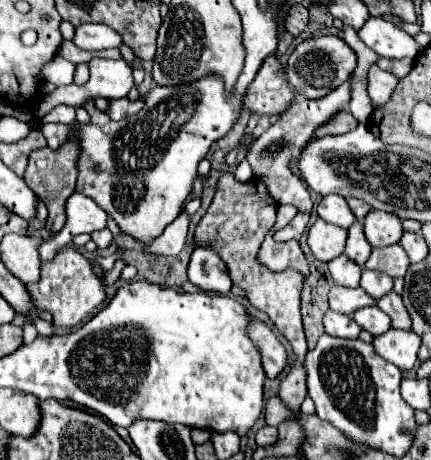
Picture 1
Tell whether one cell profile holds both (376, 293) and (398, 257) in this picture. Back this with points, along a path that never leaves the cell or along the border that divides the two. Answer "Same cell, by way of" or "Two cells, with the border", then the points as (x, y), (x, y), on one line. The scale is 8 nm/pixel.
Two cells, with the border (365, 269), (372, 269), (378, 272), (383, 272), (385, 275), (391, 276), (393, 279)

